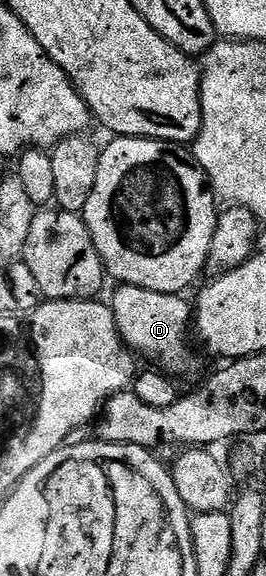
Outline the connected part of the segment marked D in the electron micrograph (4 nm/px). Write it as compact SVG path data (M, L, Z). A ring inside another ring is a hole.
M122 284L114 288L115 295L109 298L109 305L124 346L140 359L152 358L158 369L172 376L189 373L195 366L195 354L187 339L187 330L189 334L193 326L192 303L186 302L183 294L153 292L149 288Z

